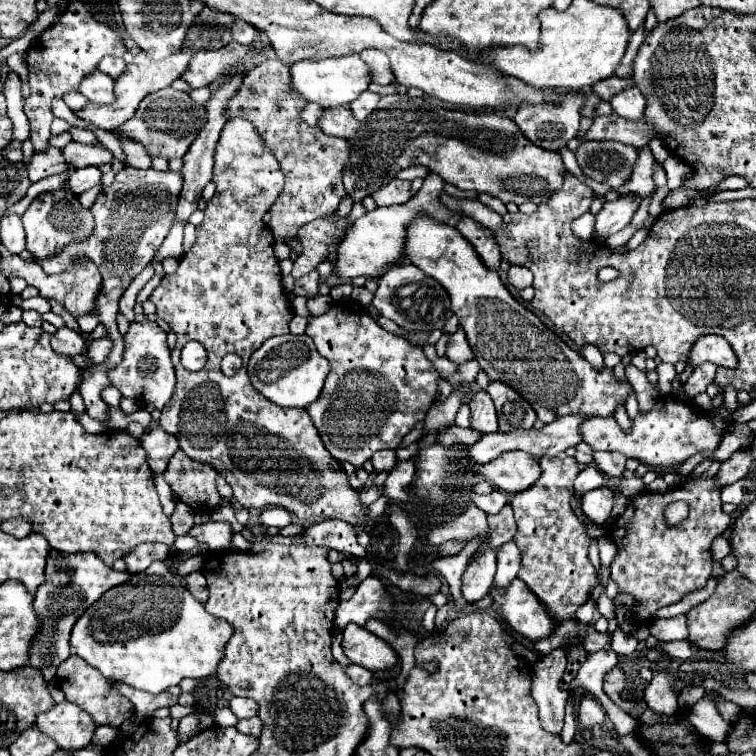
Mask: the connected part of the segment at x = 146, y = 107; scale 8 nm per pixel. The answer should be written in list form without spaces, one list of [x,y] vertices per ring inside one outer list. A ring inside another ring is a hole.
[[[166,87],[158,93],[150,93],[148,97],[144,97],[142,103],[138,105],[134,117],[128,119],[126,123],[122,123],[118,133],[122,137],[142,143],[146,147],[146,153],[150,153],[150,157],[174,159],[174,157],[182,157],[188,151],[194,137],[198,135],[198,129],[204,123],[206,123],[204,107],[196,107],[196,101],[192,101],[188,97],[188,93]]]

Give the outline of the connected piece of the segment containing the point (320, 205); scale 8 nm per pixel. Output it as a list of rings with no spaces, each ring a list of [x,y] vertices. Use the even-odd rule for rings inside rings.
[[[278,57],[254,67],[246,73],[240,93],[230,99],[226,111],[226,117],[246,117],[258,129],[286,177],[282,193],[270,207],[270,229],[276,243],[290,241],[304,223],[338,209],[340,199],[346,195],[342,189],[342,169],[346,157],[350,157],[346,139],[328,137],[318,127],[310,127],[298,117],[307,102],[300,95],[292,94],[289,71],[288,65],[278,61]]]

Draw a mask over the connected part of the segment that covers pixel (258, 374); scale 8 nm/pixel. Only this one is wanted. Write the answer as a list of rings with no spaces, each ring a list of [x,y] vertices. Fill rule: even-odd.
[[[280,335],[256,349],[248,363],[248,375],[258,393],[278,407],[308,407],[322,391],[324,379],[330,371],[328,361],[318,353],[308,335]]]

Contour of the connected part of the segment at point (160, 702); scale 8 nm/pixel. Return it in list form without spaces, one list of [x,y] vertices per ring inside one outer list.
[[[118,683],[118,691],[134,703],[136,713],[142,715],[142,717],[152,717],[152,713],[156,709],[172,707],[172,705],[178,703],[178,697],[170,695],[168,691],[166,693],[158,693],[158,695],[150,695],[146,691],[140,691],[140,689],[134,689],[130,685],[122,685],[122,683]]]

